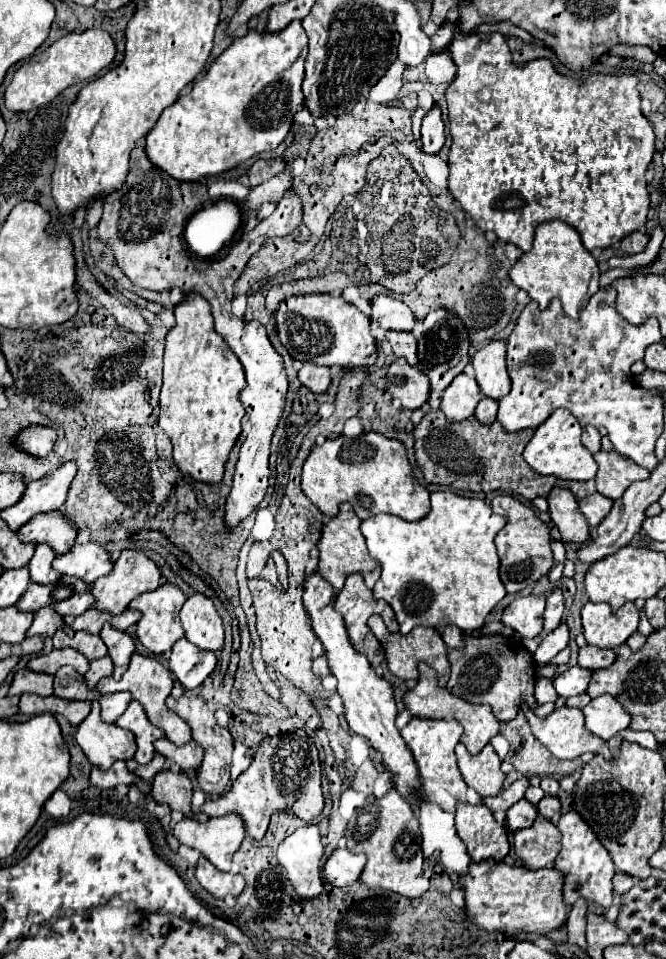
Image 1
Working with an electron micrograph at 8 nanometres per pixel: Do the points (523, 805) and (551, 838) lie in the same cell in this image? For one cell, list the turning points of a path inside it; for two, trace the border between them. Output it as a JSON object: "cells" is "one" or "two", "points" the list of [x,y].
{"cells":"two","points":[[514,834],[517,830],[522,830],[523,828],[530,828],[540,815]]}

